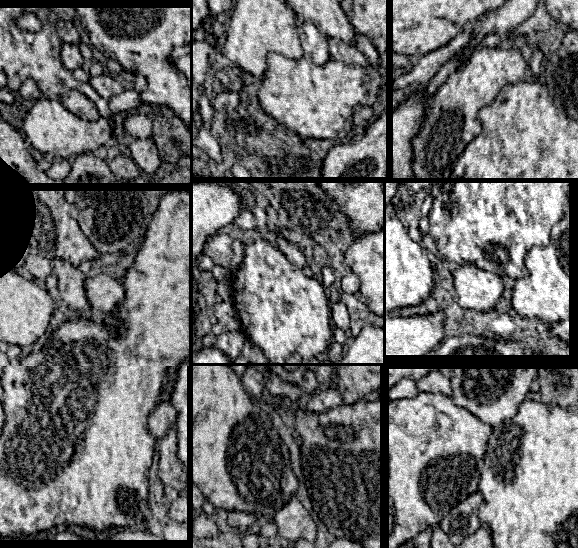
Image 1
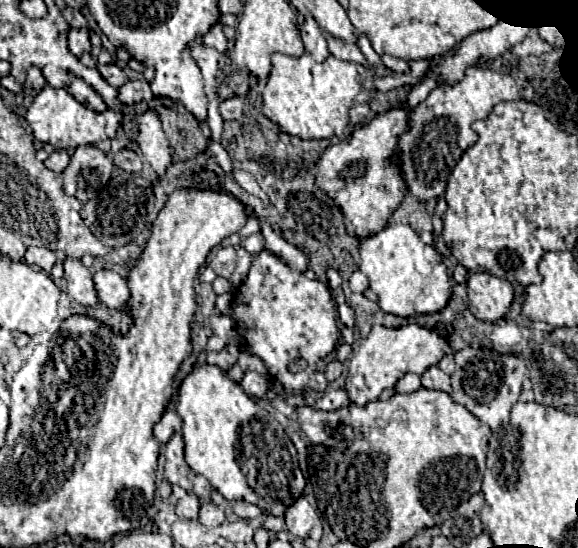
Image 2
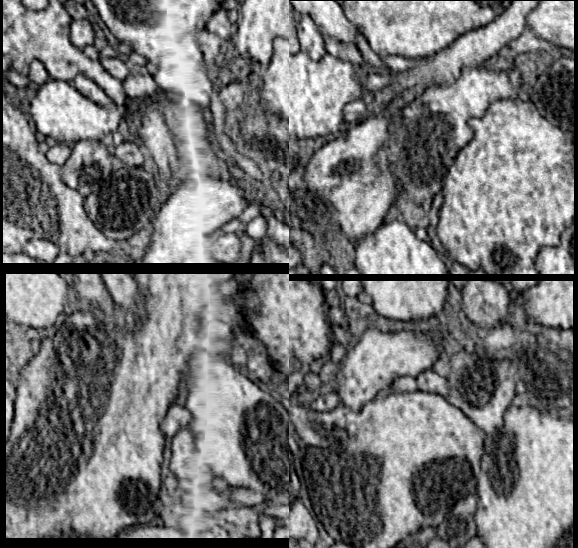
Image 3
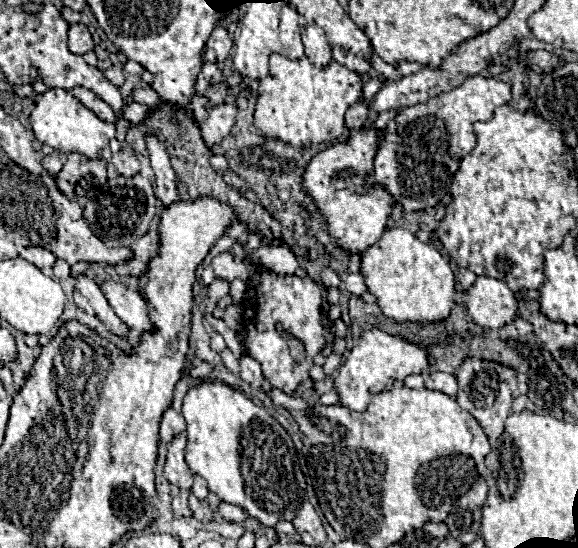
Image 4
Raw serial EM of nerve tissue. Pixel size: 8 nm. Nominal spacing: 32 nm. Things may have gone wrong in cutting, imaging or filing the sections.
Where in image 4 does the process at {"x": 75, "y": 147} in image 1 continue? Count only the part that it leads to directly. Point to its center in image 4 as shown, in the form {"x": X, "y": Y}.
{"x": 58, "y": 119}

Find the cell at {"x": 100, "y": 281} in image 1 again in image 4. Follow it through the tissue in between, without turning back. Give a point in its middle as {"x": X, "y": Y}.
{"x": 130, "y": 305}

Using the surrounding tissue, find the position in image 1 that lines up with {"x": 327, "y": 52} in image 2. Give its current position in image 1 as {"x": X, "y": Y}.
{"x": 328, "y": 57}

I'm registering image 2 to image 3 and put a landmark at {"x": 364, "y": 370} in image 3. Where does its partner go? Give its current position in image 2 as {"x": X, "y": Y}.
{"x": 369, "y": 368}

